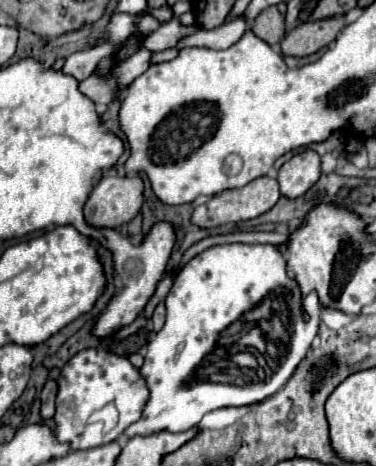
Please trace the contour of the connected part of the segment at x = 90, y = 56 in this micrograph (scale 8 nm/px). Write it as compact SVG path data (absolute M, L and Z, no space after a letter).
M104 43L85 51L71 54L65 59L62 72L72 75L78 81L86 79L95 70L100 60L118 51L123 43Z

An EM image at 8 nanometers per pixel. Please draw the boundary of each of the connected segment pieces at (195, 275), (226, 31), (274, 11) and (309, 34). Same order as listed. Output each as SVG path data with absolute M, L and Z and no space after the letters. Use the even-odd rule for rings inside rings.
M231 243L231 245L215 245L195 255L175 277L175 283L165 299L167 321L165 327L155 335L155 339L147 345L145 363L141 367L141 375L145 377L151 397L143 407L143 415L139 421L125 429L127 437L135 435L151 435L157 431L187 431L199 425L199 421L221 407L239 407L249 403L261 403L275 395L293 375L301 359L311 349L311 343L319 331L319 297L315 291L303 297L299 293L299 283L287 275L287 259L279 251L277 245L261 245L261 243ZM259 303L265 303L263 311L263 333L267 339L265 355L253 347L243 345L243 331L249 329L247 315ZM251 353L257 363L239 365L237 355Z
M239 15L239 17L233 17L231 21L223 23L221 27L217 29L211 29L211 31L205 31L205 29L199 29L197 33L193 33L191 37L185 37L183 41L179 41L177 47L211 47L211 49L227 49L231 45L235 45L243 33L249 29L249 23L245 19L245 15Z
M285 3L273 5L273 7L265 9L265 11L255 19L251 31L253 31L259 39L267 41L271 47L277 45L277 43L283 39L283 35L285 35Z
M343 15L315 21L315 23L301 23L291 33L285 35L281 41L281 51L285 57L307 57L321 47L329 45L345 23Z

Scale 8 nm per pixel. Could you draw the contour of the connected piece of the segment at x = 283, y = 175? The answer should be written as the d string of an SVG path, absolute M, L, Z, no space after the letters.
M303 151L293 155L281 169L279 169L279 187L281 195L287 199L297 199L305 195L321 175L321 157L315 151Z

